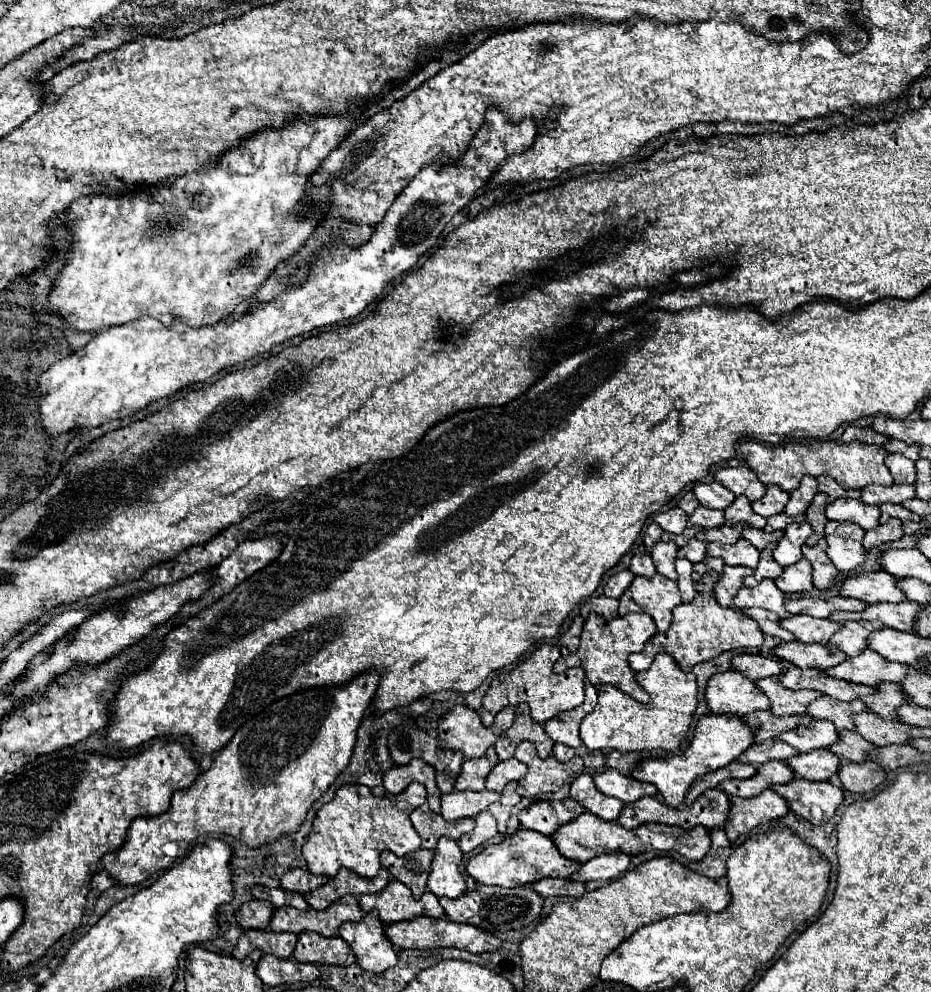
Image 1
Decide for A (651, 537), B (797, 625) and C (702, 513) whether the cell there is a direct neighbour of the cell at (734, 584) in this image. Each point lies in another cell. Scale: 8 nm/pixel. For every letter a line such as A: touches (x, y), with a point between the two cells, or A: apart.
A: apart
B: apart
C: apart

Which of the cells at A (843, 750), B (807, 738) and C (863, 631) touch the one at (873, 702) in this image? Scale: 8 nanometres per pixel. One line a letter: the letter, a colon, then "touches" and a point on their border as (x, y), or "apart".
A: apart
B: apart
C: apart

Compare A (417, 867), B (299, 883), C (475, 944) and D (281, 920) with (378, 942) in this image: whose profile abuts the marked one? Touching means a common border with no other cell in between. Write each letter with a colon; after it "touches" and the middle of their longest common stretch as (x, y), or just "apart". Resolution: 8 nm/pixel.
A: apart
B: apart
C: touches (389, 940)
D: touches (349, 921)

